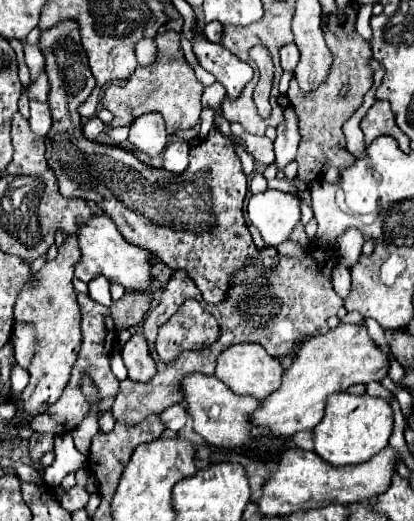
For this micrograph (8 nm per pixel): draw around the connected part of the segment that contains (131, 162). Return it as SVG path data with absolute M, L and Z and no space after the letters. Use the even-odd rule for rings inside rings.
M72 20L58 22L58 26L52 26L50 30L44 30L40 34L38 46L46 58L46 76L50 82L48 106L54 120L52 128L46 134L46 160L50 162L50 168L58 178L62 196L82 198L86 202L92 202L116 222L120 234L128 242L150 250L172 270L186 270L188 276L194 280L196 288L202 292L206 304L218 306L220 302L226 300L226 294L230 290L230 278L238 270L248 268L254 262L260 262L264 268L278 264L278 250L276 248L258 250L244 222L242 206L244 206L248 178L234 150L234 142L228 136L222 136L218 128L210 130L204 142L190 148L190 166L182 174L174 174L164 168L152 168L126 148L100 146L98 142L90 142L82 134L82 122L80 122L82 118L78 114L78 108L86 102L86 98L94 90L96 80L90 72L86 52L82 50L80 44L78 24Z

